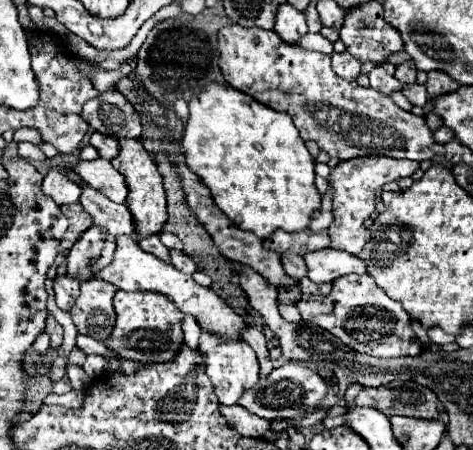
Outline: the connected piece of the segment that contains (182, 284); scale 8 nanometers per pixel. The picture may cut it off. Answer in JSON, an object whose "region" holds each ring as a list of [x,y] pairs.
{"region":[[[117,237],[117,251],[113,255],[113,261],[103,267],[97,273],[99,279],[115,285],[123,291],[155,291],[167,295],[185,315],[193,315],[203,329],[211,329],[213,333],[219,333],[221,337],[241,337],[243,329],[247,327],[245,321],[213,291],[207,287],[201,287],[193,281],[191,275],[179,273],[179,269],[159,261],[157,257],[151,257],[145,253],[133,237]]]}

